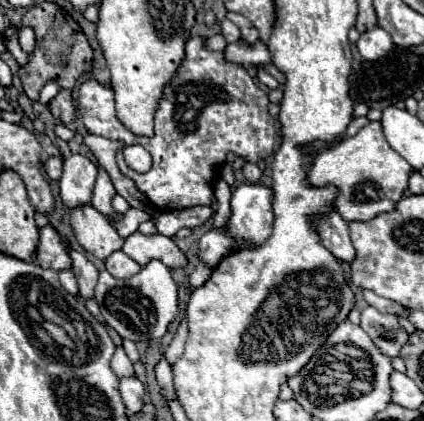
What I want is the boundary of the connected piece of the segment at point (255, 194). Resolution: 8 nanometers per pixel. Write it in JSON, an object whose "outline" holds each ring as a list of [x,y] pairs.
{"outline":[[[241,184],[233,196],[231,196],[231,234],[235,234],[235,248],[239,248],[245,242],[253,242],[253,244],[263,244],[273,228],[273,208],[271,208],[271,200],[273,200],[273,190],[265,184]]]}

